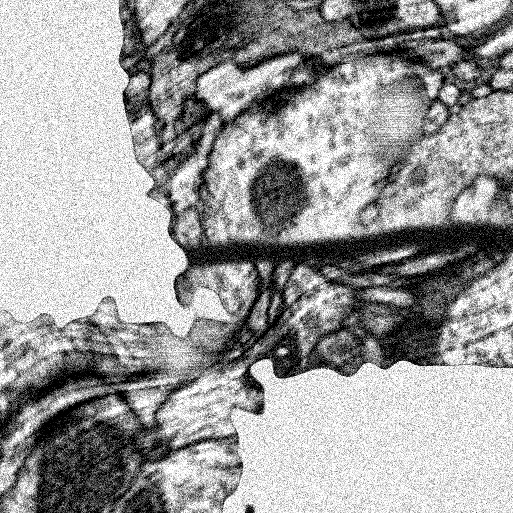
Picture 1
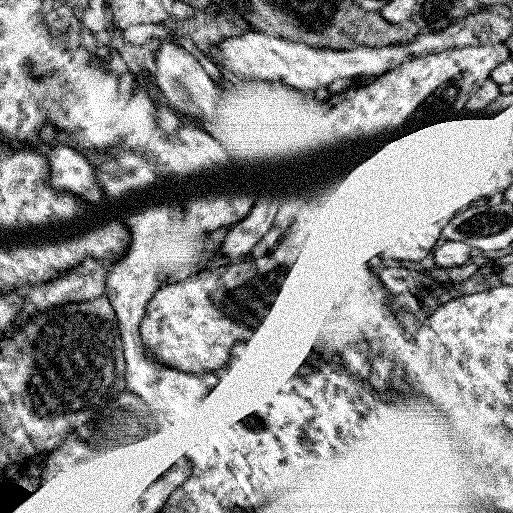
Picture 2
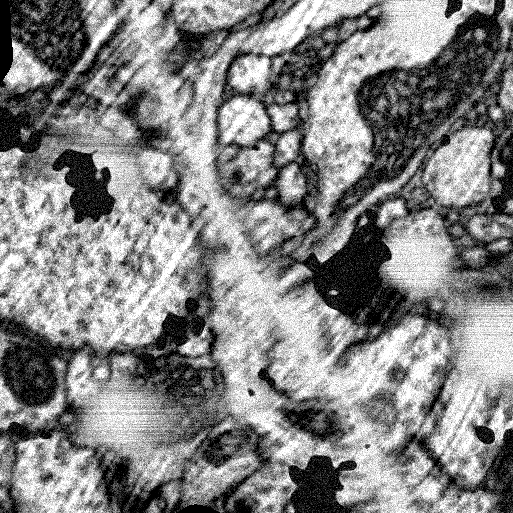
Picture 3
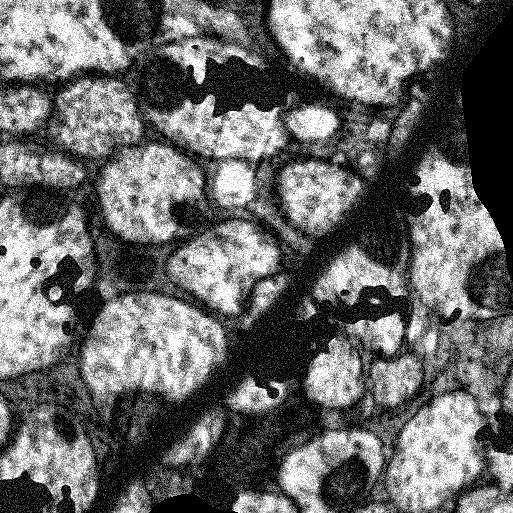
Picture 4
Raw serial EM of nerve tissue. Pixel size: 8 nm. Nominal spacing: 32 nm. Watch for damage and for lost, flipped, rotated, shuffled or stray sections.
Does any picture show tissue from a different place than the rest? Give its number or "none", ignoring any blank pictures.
4

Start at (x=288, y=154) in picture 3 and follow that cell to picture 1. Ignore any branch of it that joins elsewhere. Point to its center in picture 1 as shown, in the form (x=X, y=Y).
(x=187, y=234)

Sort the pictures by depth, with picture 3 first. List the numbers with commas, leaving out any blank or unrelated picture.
3, 2, 1

